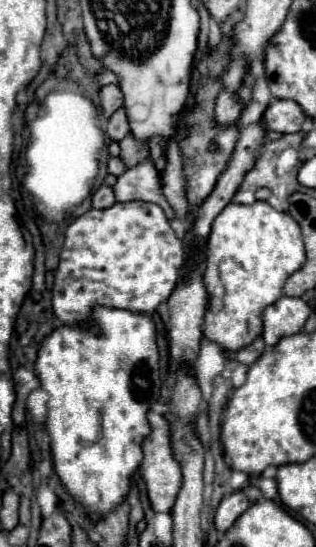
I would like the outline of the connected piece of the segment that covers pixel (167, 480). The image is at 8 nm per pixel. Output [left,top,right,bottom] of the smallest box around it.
[140,411,182,513]

